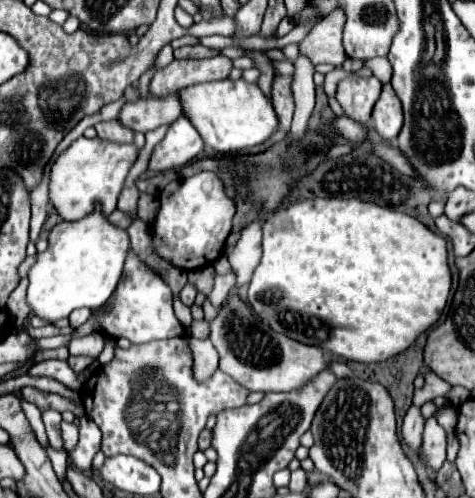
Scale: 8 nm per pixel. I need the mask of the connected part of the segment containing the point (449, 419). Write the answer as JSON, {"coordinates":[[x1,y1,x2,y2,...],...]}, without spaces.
{"coordinates":[[449,407,449,409,441,411,441,413,437,415,437,421,439,421,439,425,445,429,445,433,451,435,451,433,455,431,455,425,457,425,457,409,455,409,455,407]]}

